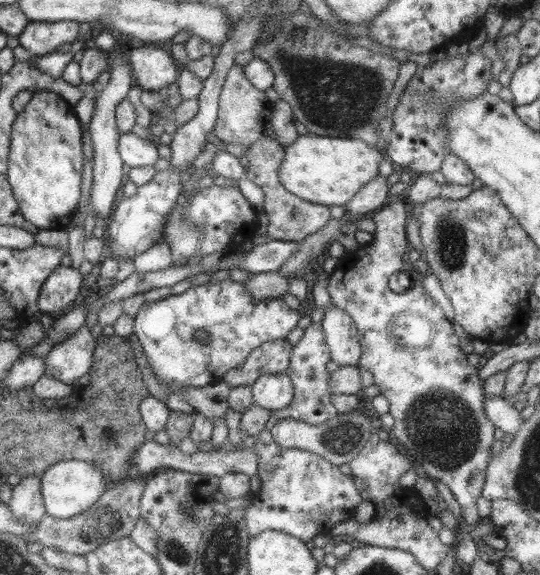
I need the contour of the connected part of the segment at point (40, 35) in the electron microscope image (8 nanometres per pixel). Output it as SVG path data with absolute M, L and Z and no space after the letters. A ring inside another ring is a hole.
M29 21L17 36L19 45L34 57L52 53L62 44L72 42L78 33L79 23L71 21Z

